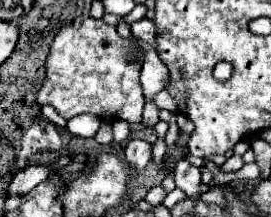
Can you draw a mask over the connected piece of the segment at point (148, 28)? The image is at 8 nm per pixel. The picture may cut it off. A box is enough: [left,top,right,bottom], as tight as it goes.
[132,19,158,51]

